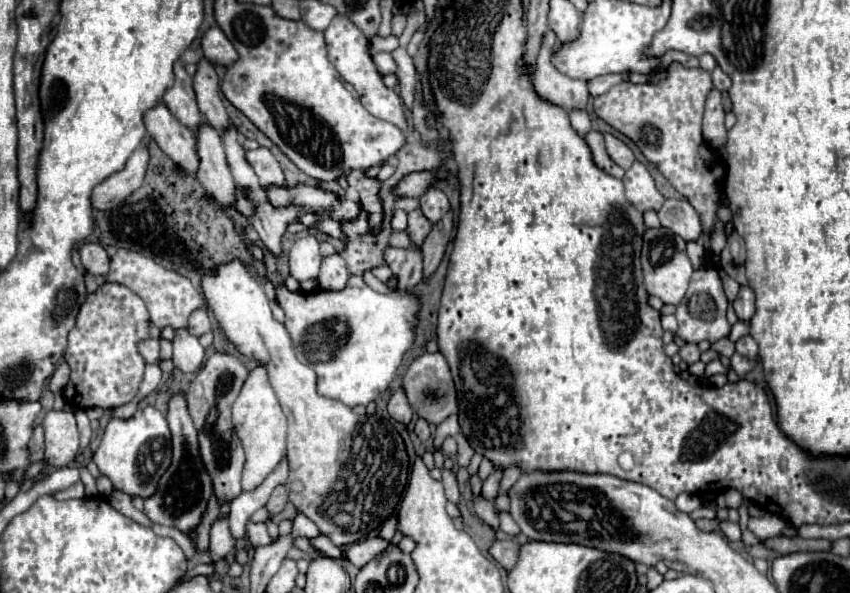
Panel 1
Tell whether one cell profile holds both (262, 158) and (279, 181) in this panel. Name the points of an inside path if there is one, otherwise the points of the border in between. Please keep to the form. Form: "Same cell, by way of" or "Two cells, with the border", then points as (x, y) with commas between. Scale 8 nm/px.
Same cell, by way of (274, 168)

